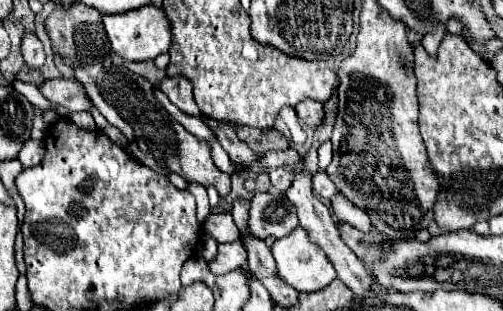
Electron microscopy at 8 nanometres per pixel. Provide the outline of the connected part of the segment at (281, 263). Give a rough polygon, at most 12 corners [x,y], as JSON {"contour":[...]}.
{"contour":[[298,226],[272,244],[280,278],[298,292],[326,288],[336,272]]}

